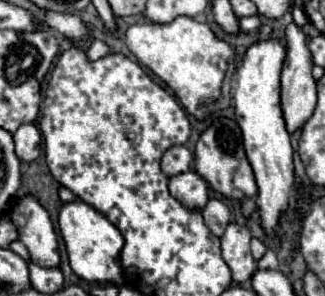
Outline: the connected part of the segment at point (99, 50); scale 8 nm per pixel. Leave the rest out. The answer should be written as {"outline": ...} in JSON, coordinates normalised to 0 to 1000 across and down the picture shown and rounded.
{"outline":[[[289,132],[289,139],[283,139],[283,152],[277,152],[277,166],[271,166],[271,193],[277,193],[283,206],[295,206],[295,199],[320,193],[326,179],[338,179],[338,159],[332,159],[320,139]]]}

